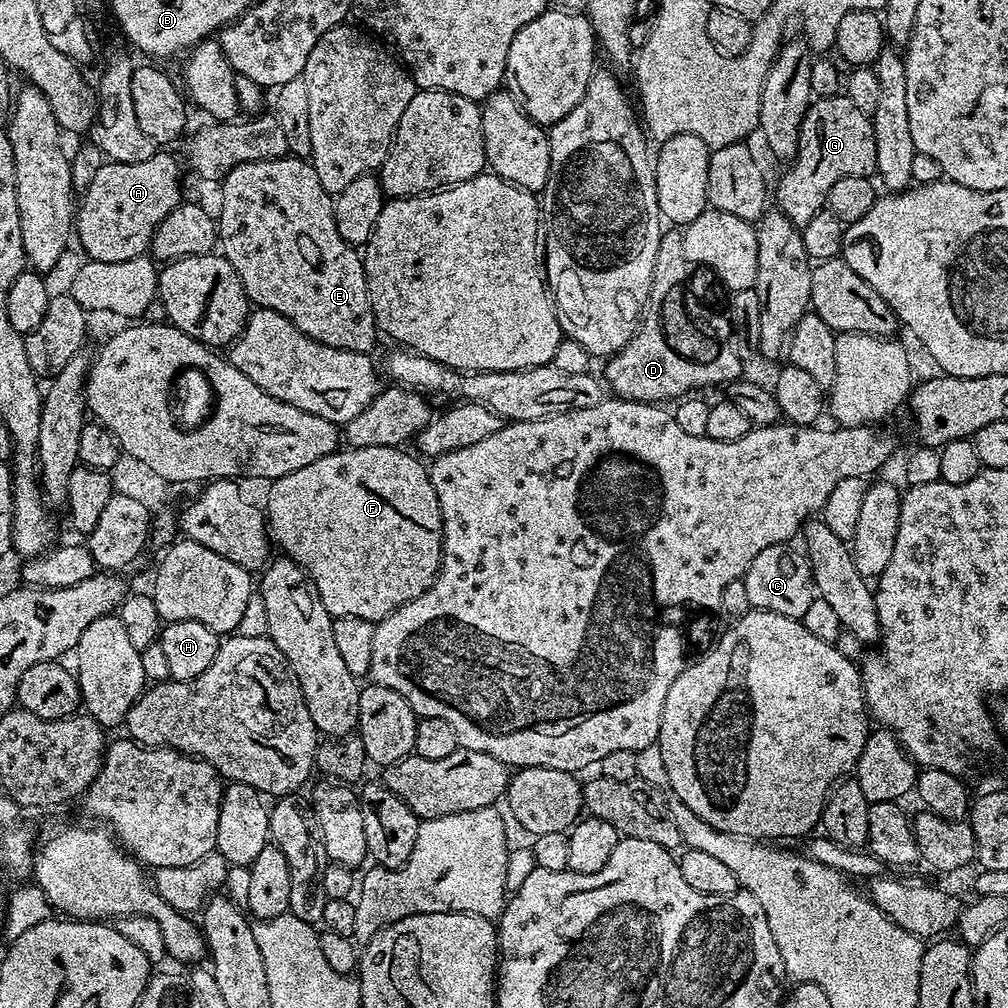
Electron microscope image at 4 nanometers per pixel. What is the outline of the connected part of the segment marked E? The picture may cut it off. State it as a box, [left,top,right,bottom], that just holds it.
[218,154,378,354]

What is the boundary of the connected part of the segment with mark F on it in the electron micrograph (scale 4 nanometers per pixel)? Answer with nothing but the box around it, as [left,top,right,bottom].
[266,446,444,622]

